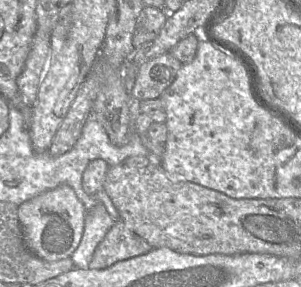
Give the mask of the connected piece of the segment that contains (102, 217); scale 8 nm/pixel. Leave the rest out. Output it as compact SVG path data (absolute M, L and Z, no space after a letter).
M97 202L92 209L86 212L82 238L78 247L70 256L74 267L79 269L89 268L88 265L96 247L114 223L115 220L100 202Z

